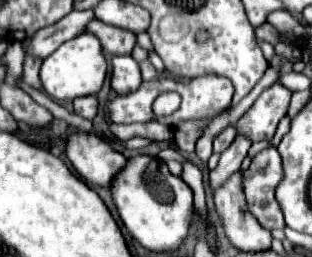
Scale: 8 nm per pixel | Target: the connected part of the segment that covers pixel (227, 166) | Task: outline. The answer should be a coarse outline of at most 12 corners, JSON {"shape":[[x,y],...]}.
{"shape":[[236,135],[210,171],[212,189],[240,169],[252,141]]}

